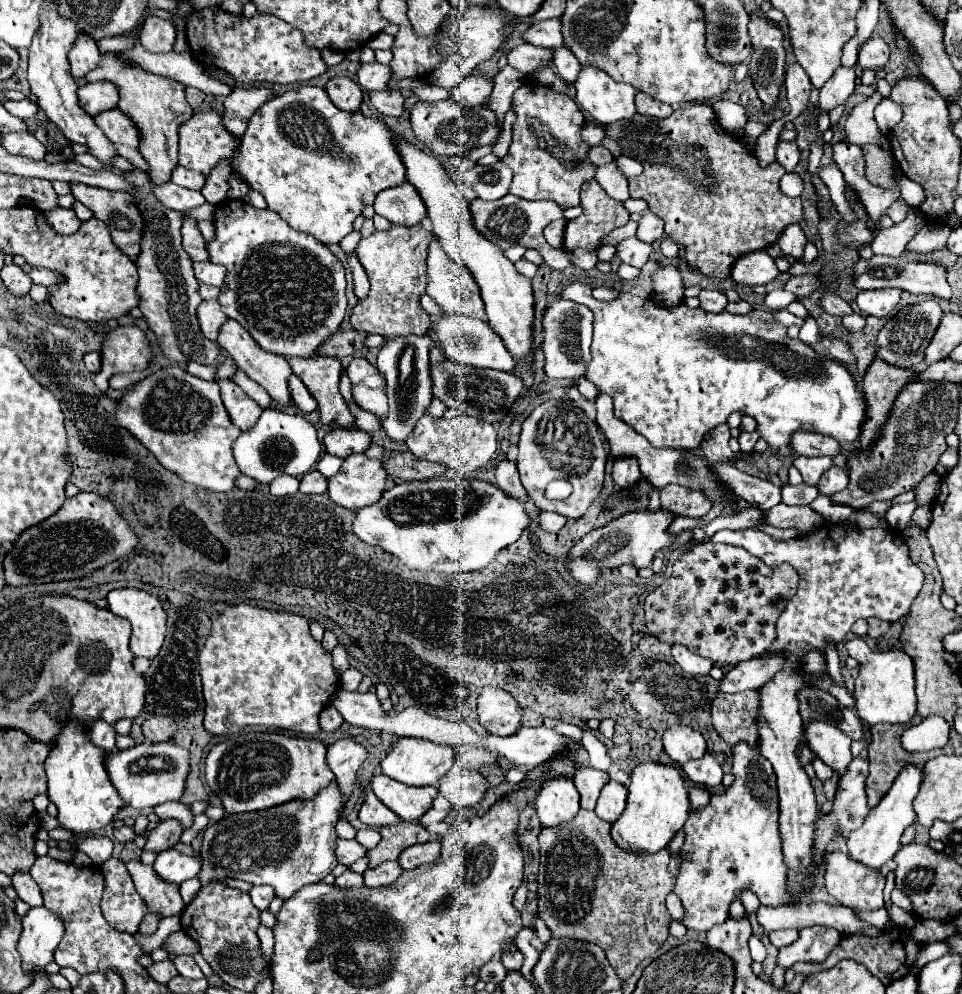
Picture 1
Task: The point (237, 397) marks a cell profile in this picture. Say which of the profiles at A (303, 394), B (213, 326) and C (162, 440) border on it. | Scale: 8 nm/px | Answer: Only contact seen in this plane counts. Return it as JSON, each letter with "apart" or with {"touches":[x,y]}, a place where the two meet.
{"A":"apart","B":"apart","C":{"touches":[226,409]}}

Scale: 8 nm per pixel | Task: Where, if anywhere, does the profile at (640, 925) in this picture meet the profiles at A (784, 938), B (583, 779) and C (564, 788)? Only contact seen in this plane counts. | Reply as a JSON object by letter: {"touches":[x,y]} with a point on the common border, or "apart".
{"A":"apart","B":{"touches":[586,809]},"C":{"touches":[562,822]}}

